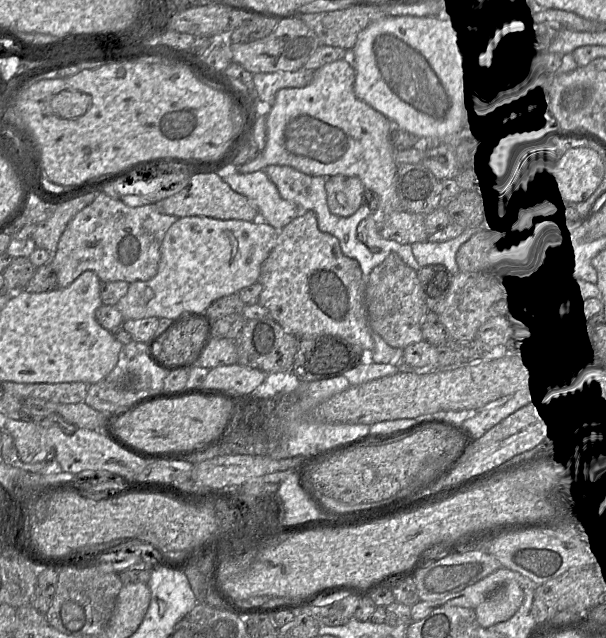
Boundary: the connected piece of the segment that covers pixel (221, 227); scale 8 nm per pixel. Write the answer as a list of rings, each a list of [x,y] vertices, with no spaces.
[[[206,216],[180,217],[165,233],[160,247],[160,262],[156,275],[147,281],[129,283],[127,293],[115,305],[123,321],[147,317],[174,319],[185,312],[205,313],[209,305],[257,282],[261,265],[269,256],[279,237],[279,230],[257,219],[221,220]]]

